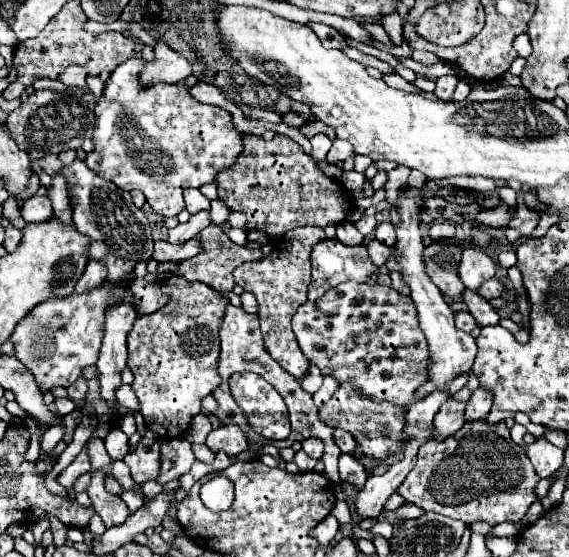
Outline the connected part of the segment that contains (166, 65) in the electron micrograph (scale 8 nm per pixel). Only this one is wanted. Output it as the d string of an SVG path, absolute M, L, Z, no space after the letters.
M158 42L154 46L154 52L156 52L156 58L150 60L140 74L140 80L144 80L144 86L156 84L156 82L182 84L192 74L192 64L180 52L168 48L168 44Z

